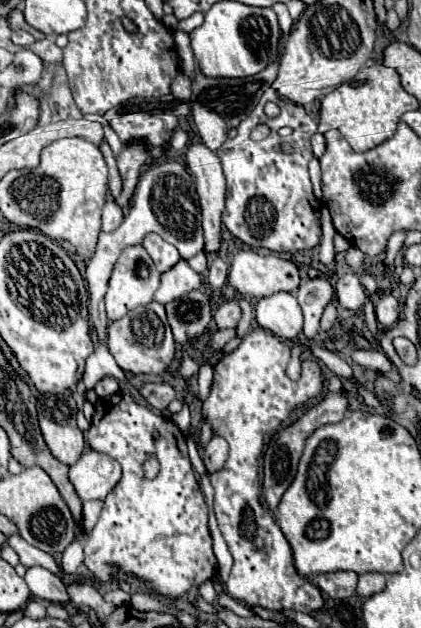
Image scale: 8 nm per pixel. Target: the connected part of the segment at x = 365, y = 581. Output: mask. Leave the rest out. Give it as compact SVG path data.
M361 573L357 583L357 595L371 597L385 589L385 575L381 573Z

